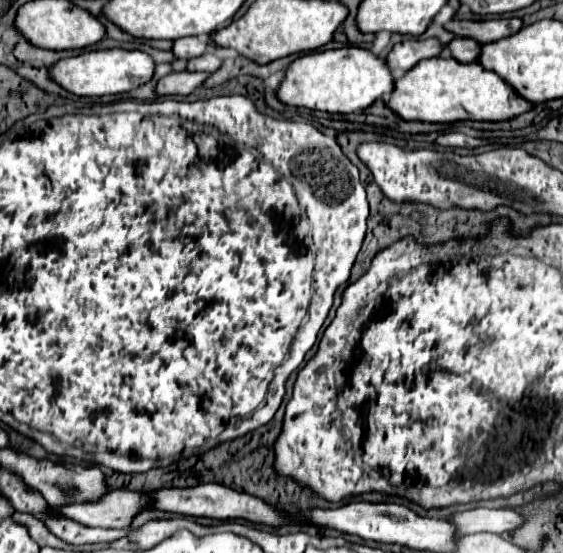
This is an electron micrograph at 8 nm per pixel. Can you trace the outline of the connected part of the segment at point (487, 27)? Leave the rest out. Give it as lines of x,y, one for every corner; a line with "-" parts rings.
501,17
501,19
489,19
489,21
459,21
453,19
445,25
449,31
453,31
457,37
473,37
479,43
493,43
505,37
515,35
521,31
523,21
517,17

